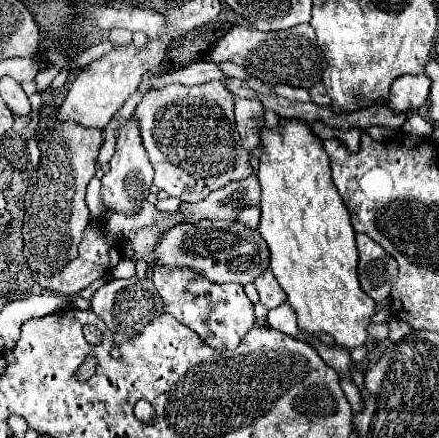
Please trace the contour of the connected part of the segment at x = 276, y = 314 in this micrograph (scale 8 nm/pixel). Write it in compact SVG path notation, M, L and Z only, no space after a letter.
M287 303L275 307L269 311L267 315L267 325L287 333L289 337L299 337L299 329L297 329L297 319L295 319L295 311L291 311L291 307Z

